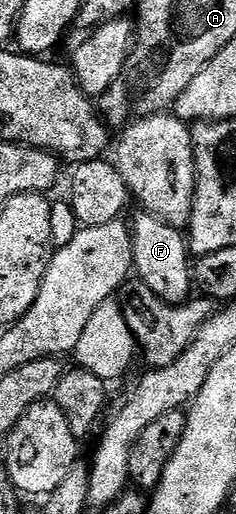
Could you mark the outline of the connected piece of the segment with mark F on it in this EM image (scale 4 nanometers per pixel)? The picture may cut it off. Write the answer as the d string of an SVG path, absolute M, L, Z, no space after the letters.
M149 213L139 214L132 222L134 271L137 278L166 303L181 305L187 302L192 295L192 256L188 250L187 236L160 217Z

